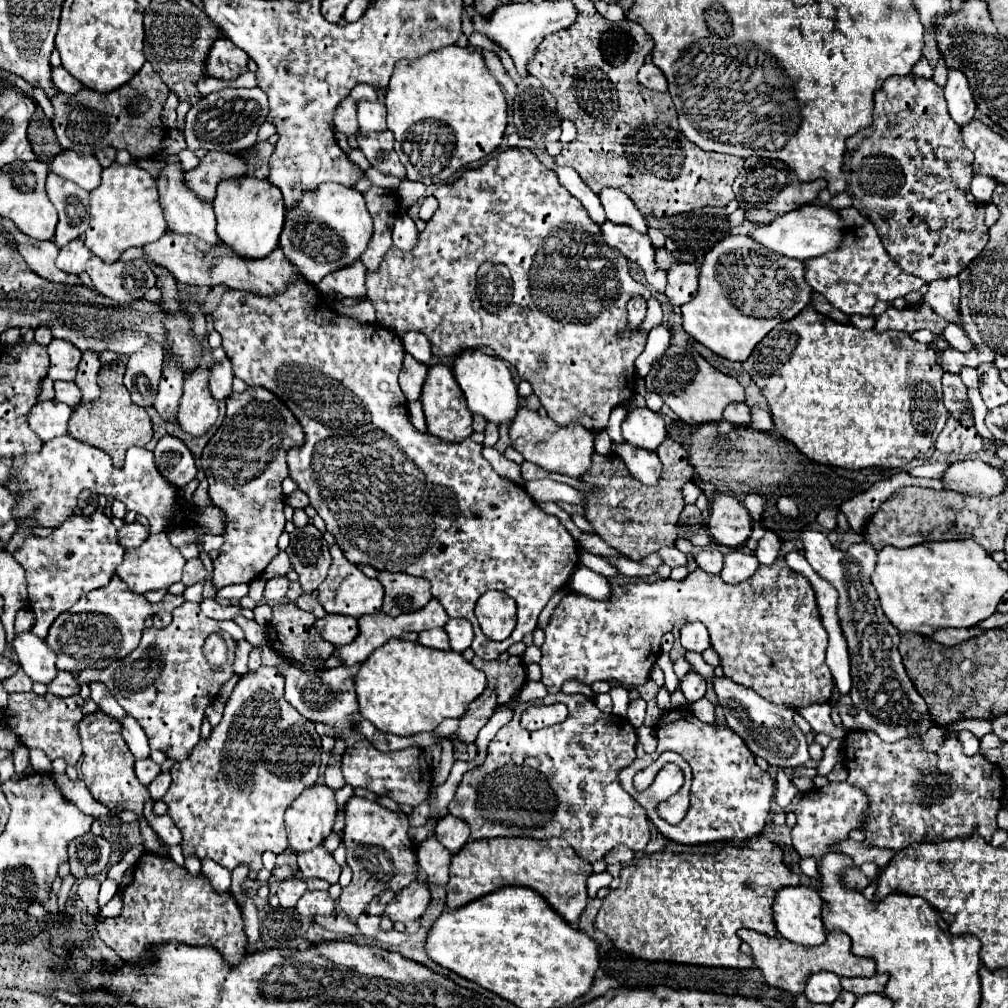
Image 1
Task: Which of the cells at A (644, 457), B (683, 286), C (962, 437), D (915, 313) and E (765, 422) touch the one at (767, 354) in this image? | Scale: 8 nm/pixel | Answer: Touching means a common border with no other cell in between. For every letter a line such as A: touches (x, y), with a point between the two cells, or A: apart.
A: apart
B: apart
C: touches (944, 425)
D: touches (891, 329)
E: touches (772, 417)

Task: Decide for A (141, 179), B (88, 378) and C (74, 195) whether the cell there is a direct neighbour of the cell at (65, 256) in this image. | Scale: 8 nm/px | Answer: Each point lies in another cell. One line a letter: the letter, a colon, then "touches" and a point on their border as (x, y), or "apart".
A: touches (88, 248)
B: apart
C: touches (69, 242)

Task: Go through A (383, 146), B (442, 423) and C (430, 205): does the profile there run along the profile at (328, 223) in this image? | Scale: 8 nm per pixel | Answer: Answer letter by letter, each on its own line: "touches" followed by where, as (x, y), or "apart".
A: apart
B: apart
C: apart

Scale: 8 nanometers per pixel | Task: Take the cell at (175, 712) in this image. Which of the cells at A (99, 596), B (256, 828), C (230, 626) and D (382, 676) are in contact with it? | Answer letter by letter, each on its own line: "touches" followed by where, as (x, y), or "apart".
A: touches (116, 659)
B: touches (190, 753)
C: touches (226, 632)
D: apart

